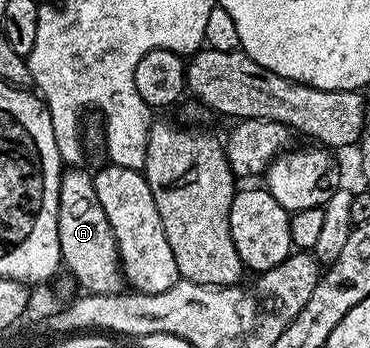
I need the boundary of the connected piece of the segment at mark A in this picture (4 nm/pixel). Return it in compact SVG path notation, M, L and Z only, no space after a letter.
M83 168L64 169L59 189L57 236L62 265L84 286L86 293L117 294L124 289L115 230L109 224L107 210L101 208L101 200L97 200L94 177L87 175Z

